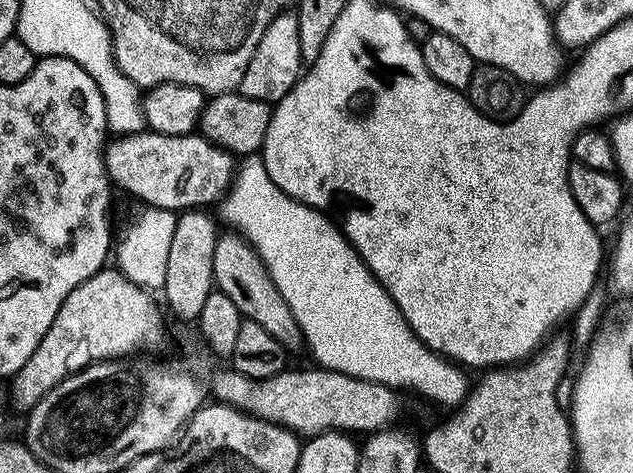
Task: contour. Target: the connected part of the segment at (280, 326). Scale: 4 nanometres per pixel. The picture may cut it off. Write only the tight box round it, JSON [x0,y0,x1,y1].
[213,230,303,353]

